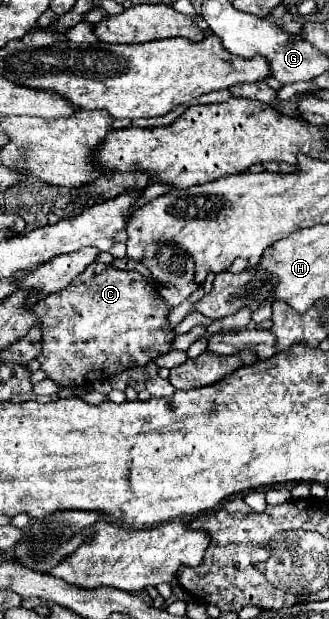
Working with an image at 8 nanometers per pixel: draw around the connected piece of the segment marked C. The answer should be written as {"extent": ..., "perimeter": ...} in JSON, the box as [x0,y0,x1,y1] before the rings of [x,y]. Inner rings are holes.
{"extent":[34,263,176,387],"perimeter":[[[92,263],[80,277],[76,277],[66,289],[58,291],[58,293],[50,293],[48,297],[40,299],[36,305],[34,305],[34,313],[38,313],[40,321],[42,321],[42,355],[38,357],[40,365],[42,365],[42,371],[48,373],[48,377],[58,385],[58,387],[78,387],[78,385],[86,385],[86,383],[92,383],[92,381],[102,381],[102,379],[108,379],[120,371],[126,371],[126,369],[132,369],[132,367],[142,367],[150,361],[154,361],[158,355],[164,355],[172,349],[172,341],[176,337],[174,329],[168,325],[168,313],[170,313],[170,307],[168,303],[160,297],[160,287],[158,287],[158,281],[154,279],[146,279],[134,271],[118,271],[114,269],[112,265],[104,265],[104,263]]]}

